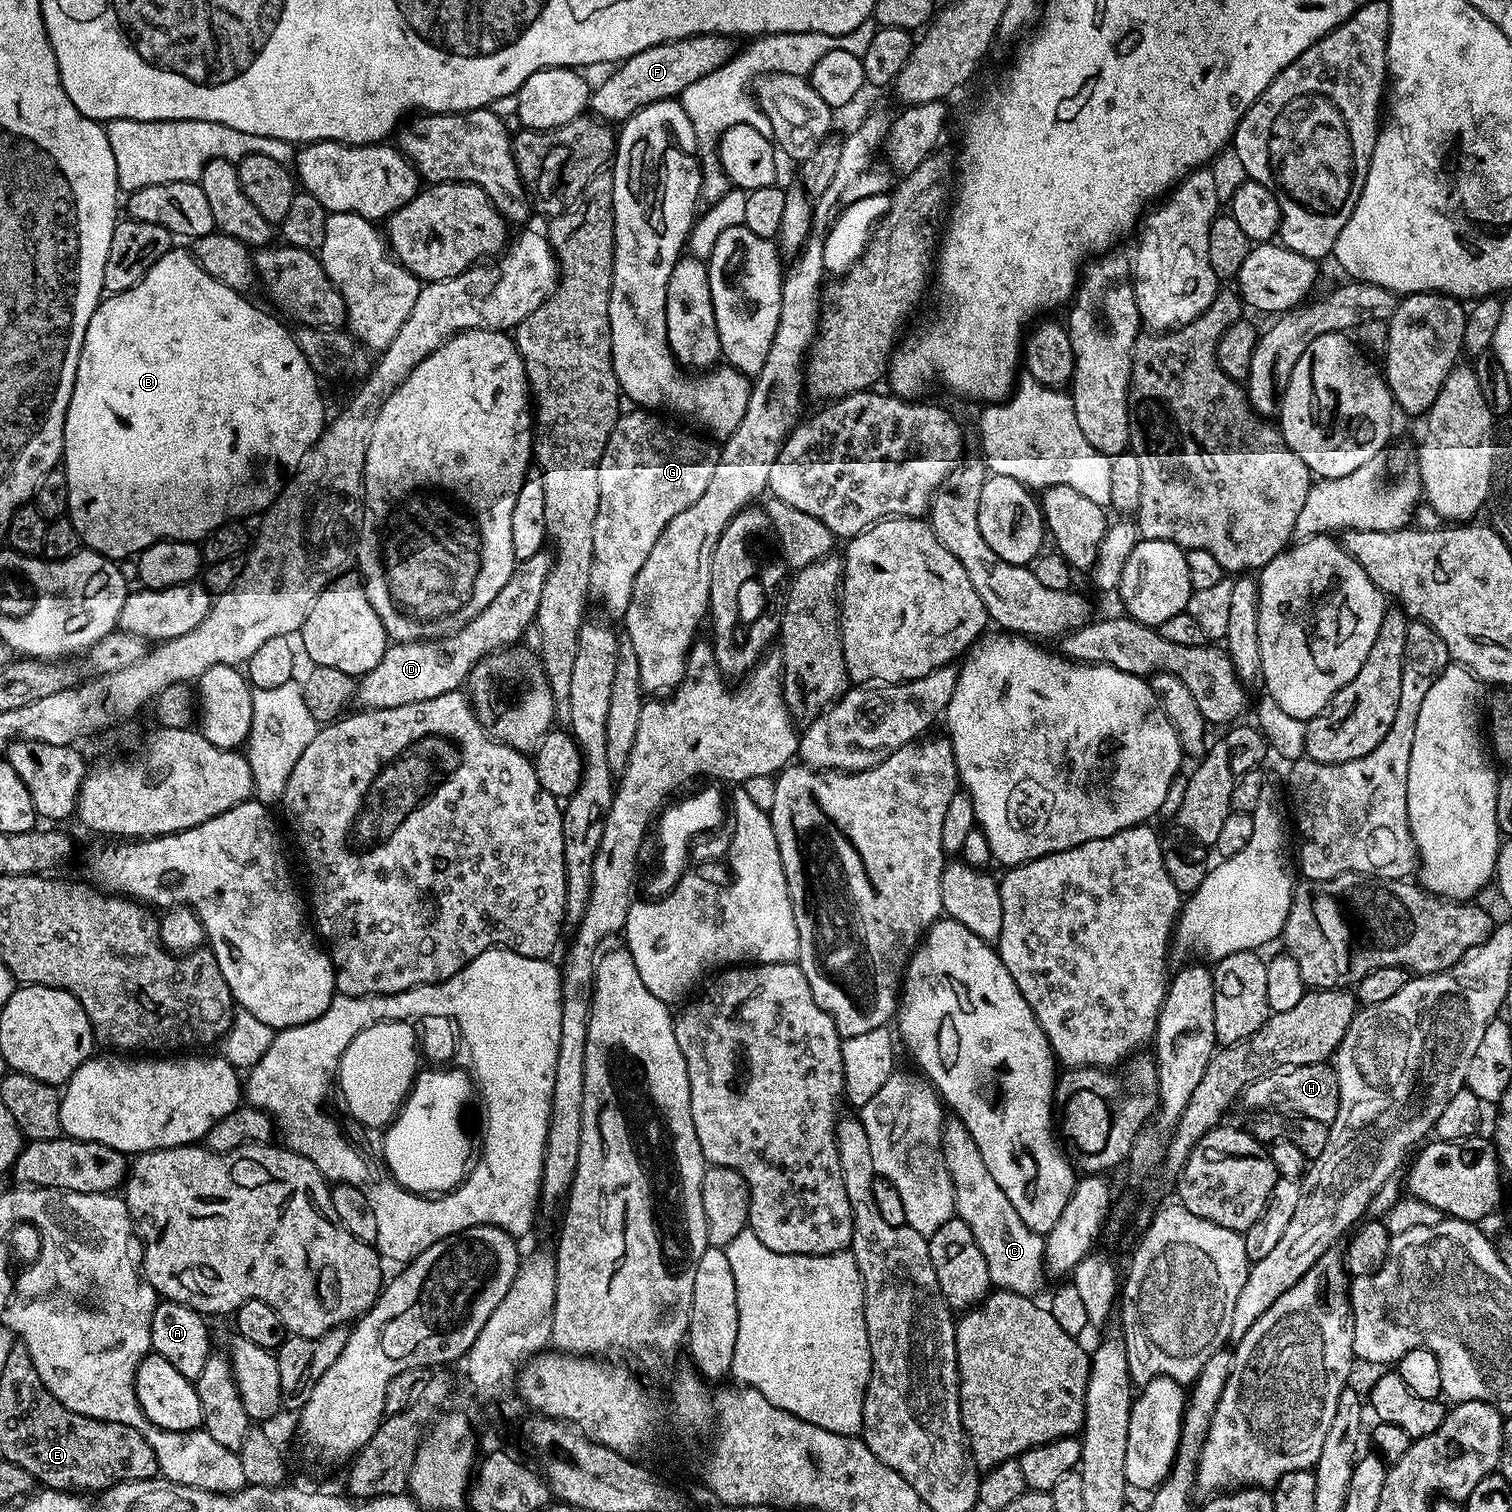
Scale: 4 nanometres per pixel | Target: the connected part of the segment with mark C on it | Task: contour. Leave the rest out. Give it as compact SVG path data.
M945 1119L940 1150L954 1186L956 1216L970 1226L970 1234L974 1234L982 1258L986 1258L986 1270L990 1270L993 1285L1006 1292L1035 1297L1040 1283L1046 1280L1044 1236L1030 1230L1030 1226L1018 1218L1018 1210L1010 1206L1010 1198L1006 1198L1002 1186L998 1186L990 1170L986 1170L986 1162L961 1120Z

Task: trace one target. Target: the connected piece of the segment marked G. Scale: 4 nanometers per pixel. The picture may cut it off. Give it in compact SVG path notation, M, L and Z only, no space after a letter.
M648 410L625 411L616 421L614 430L606 442L606 450L602 454L602 462L598 466L598 518L594 518L594 562L590 566L590 592L604 603L610 615L623 618L630 606L630 598L634 590L634 578L638 578L638 570L642 562L646 562L646 554L654 550L654 542L658 542L658 534L666 530L670 518L682 514L706 491L710 477L714 475L717 453L704 440L659 420L659 415Z

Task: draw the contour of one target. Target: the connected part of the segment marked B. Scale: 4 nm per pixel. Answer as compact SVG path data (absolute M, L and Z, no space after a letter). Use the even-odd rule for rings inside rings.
M188 250L167 252L150 266L148 273L133 288L101 299L90 318L90 326L86 326L86 338L82 342L76 381L64 423L62 467L68 483L66 515L74 522L85 549L124 562L127 556L135 557L160 540L203 541L225 521L236 522L244 518L240 516L267 510L276 501L282 482L291 477L304 461L305 454L315 446L326 423L324 400L320 397L321 381L310 362L306 362L306 354L302 354L290 328L288 332L289 325L283 319L275 320L270 313L255 308L248 299L247 295L210 278Z

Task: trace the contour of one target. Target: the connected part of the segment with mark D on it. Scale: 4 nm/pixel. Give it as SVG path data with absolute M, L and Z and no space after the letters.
M542 550L538 554L534 554L534 558L519 561L516 569L510 574L510 582L506 582L506 586L502 586L502 590L498 590L498 598L494 598L494 602L490 602L490 606L486 606L486 610L482 610L482 614L475 616L469 624L461 624L453 634L445 635L444 644L429 642L427 639L411 640L405 644L389 643L382 662L378 662L378 666L374 666L374 670L370 670L365 676L359 677L354 693L355 699L357 701L360 699L359 707L367 710L410 706L410 702L426 702L426 698L438 698L438 694L463 689L475 664L497 650L503 650L523 641L520 639L523 638L524 631L527 628L529 631L533 627L538 614L538 604L542 602L542 588L546 586L546 578L552 569L553 559L551 551Z

